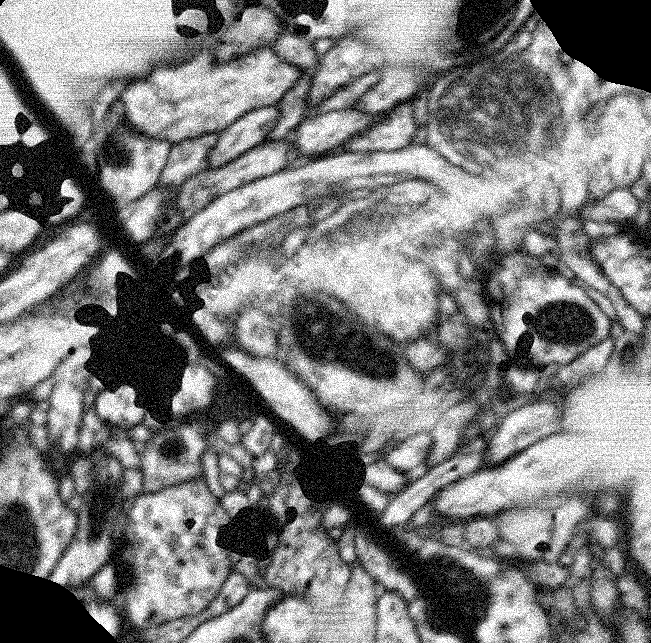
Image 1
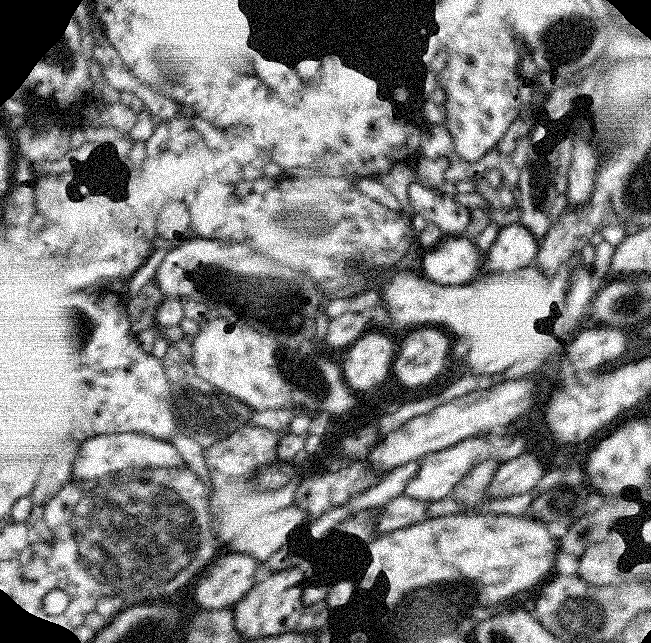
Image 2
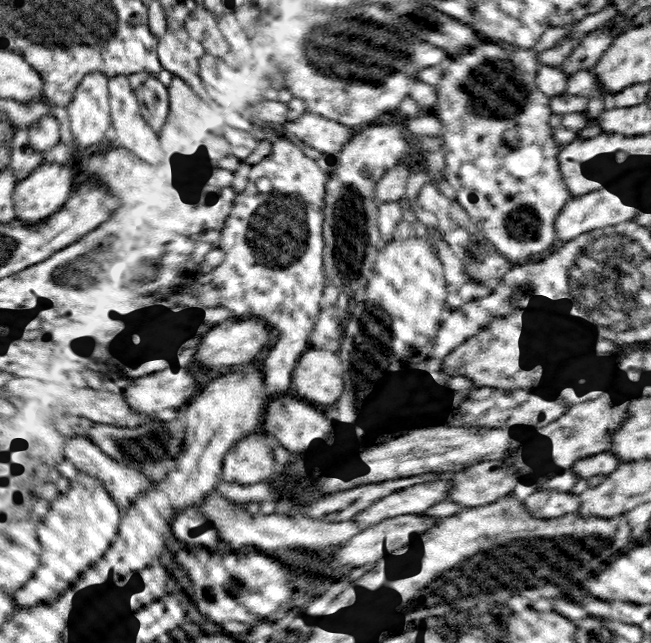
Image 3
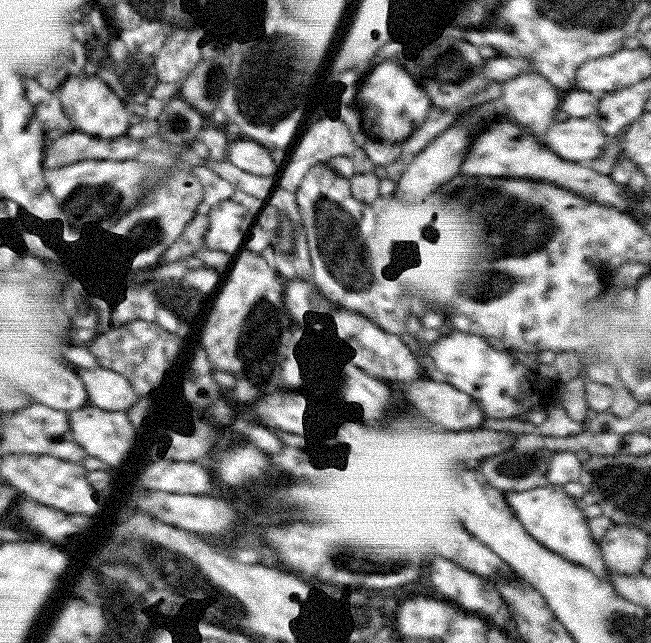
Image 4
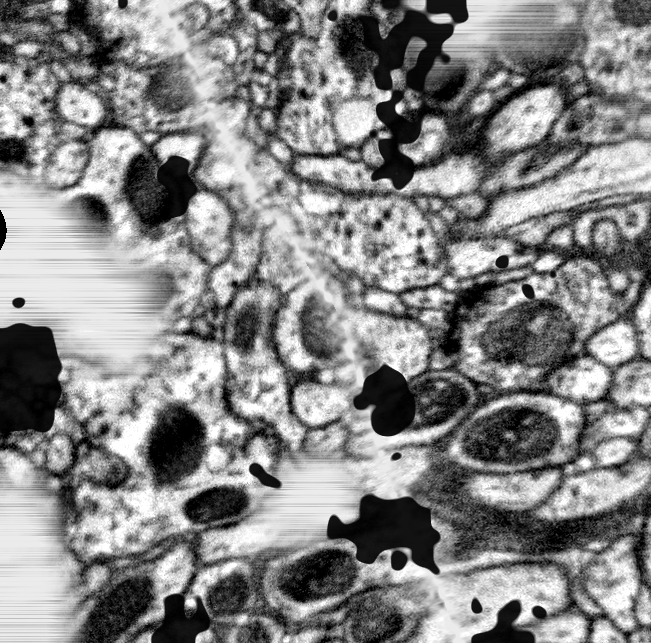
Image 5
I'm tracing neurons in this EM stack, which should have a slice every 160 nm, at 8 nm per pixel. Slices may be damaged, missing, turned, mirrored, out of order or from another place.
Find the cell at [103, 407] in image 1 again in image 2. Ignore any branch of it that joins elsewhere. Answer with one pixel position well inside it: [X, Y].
[511, 250]

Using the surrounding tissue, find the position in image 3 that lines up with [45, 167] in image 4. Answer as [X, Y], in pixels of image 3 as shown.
[639, 137]

